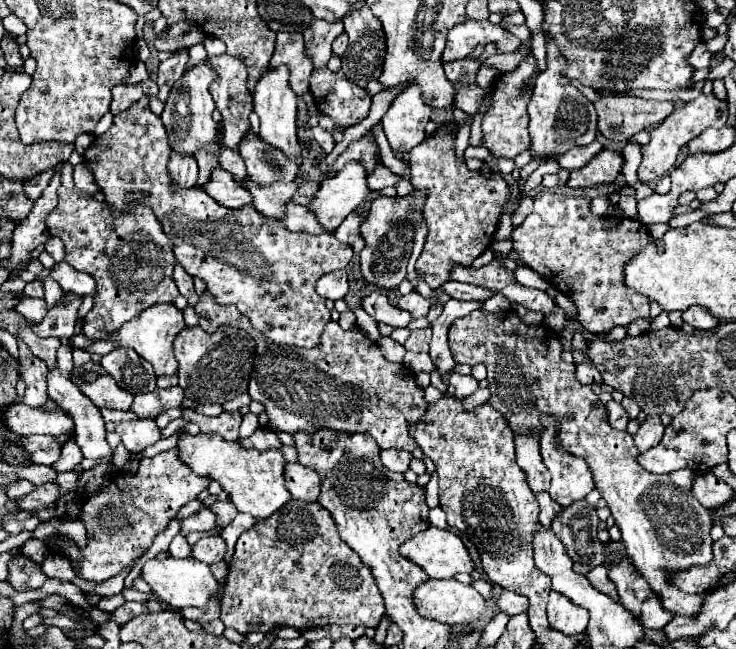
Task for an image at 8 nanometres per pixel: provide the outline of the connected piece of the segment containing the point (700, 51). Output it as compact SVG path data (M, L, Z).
M698 42L696 50L690 54L690 64L692 64L694 68L704 68L704 66L710 64L710 58L712 58L712 54L708 52L706 44L704 44L704 42Z

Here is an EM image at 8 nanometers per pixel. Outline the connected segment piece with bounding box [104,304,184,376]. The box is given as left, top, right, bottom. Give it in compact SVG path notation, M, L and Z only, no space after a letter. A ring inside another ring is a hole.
M174 304L150 306L140 314L140 318L132 318L120 330L108 334L104 340L114 342L116 346L126 346L136 350L140 358L144 358L154 366L154 372L158 376L164 376L164 374L176 374L176 358L172 354L172 342L182 328L184 328L184 316L182 316L182 310L178 310Z

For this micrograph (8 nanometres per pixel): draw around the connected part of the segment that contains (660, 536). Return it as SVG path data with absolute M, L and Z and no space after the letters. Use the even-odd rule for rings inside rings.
M476 310L476 312L468 314L466 318L460 318L452 324L448 342L450 342L452 356L458 364L470 364L470 366L484 364L488 368L488 388L490 388L488 404L504 416L504 420L508 422L508 426L512 428L514 434L532 434L532 436L540 438L540 434L544 432L542 416L544 414L554 416L554 420L558 422L556 446L572 456L580 456L588 462L588 468L594 476L596 490L608 502L612 518L616 520L616 526L622 532L622 540L626 544L628 556L632 558L636 570L648 580L652 590L656 590L660 594L660 598L664 598L664 606L668 606L668 610L672 610L674 614L696 614L696 610L700 610L700 602L706 598L706 594L684 594L684 592L676 590L666 580L664 570L666 572L686 570L690 566L708 564L712 560L712 538L710 538L712 516L708 512L704 512L702 504L690 494L688 484L684 484L686 486L684 496L676 496L674 492L670 492L670 490L674 490L670 474L656 476L656 474L650 474L644 468L636 466L638 450L634 446L632 436L626 430L618 432L618 430L610 428L610 424L606 420L604 404L598 402L592 388L576 382L576 376L574 376L576 366L566 364L560 358L560 354L562 354L560 336L544 324L526 326L514 310L496 312L496 314L486 312L486 310ZM674 506L678 506L678 512L670 512Z

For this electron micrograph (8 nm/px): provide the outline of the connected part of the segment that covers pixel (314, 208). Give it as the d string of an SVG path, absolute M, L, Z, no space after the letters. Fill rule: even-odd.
M348 162L334 178L324 178L312 196L308 210L318 218L326 232L334 234L342 220L368 196L366 172L360 162Z

